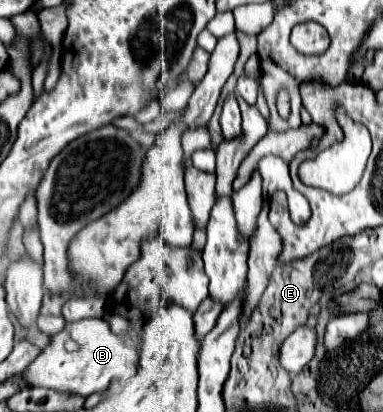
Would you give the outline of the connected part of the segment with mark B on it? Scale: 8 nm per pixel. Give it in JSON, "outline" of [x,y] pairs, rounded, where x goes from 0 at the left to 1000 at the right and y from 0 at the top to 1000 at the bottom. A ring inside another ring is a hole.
{"outline":[[[266,772],[183,782],[167,801],[136,811],[125,840],[115,840],[104,859],[68,888],[57,903],[63,932],[78,942],[131,942],[183,961],[235,961],[245,951],[266,951],[282,942],[287,922],[324,932],[360,898],[360,801],[366,791],[329,816],[303,816]],[[183,825],[204,835],[204,845],[188,854],[172,850],[172,830]]]}

